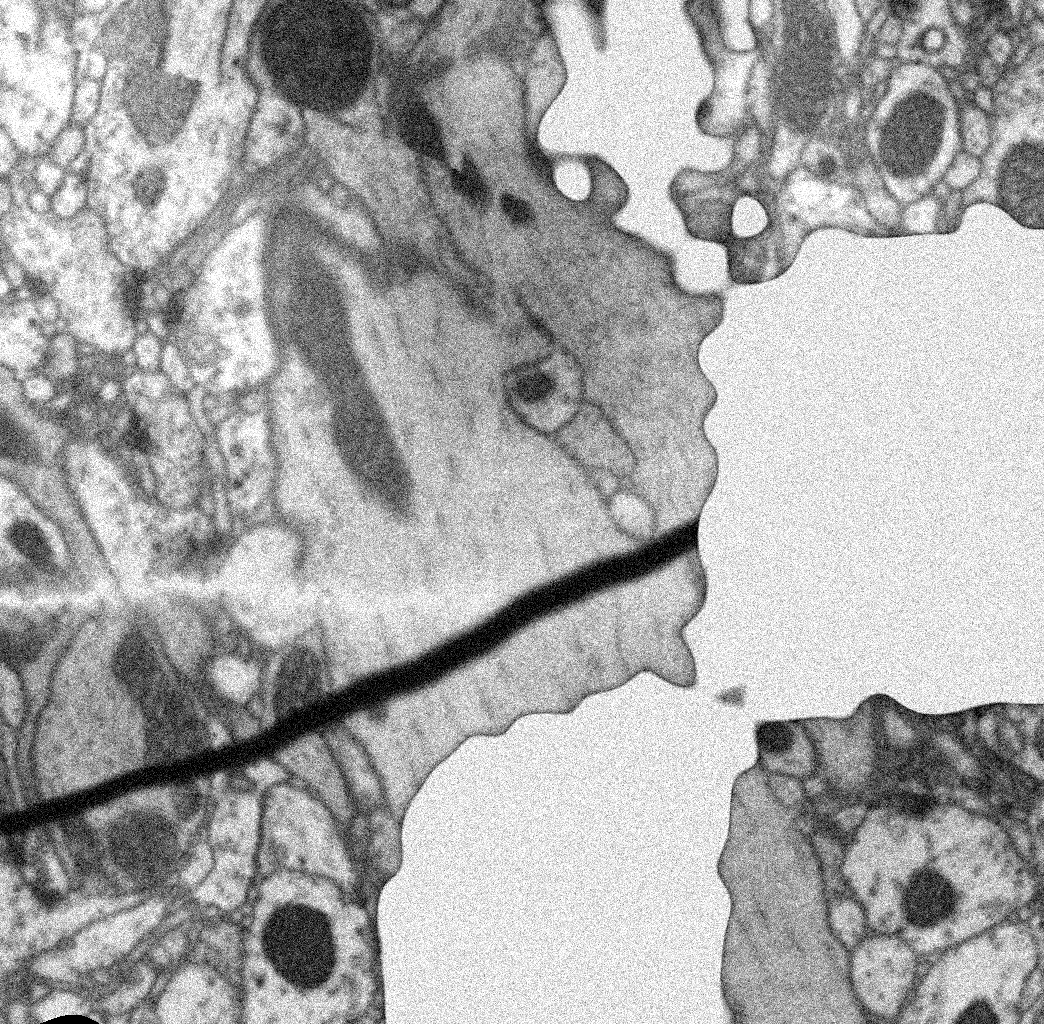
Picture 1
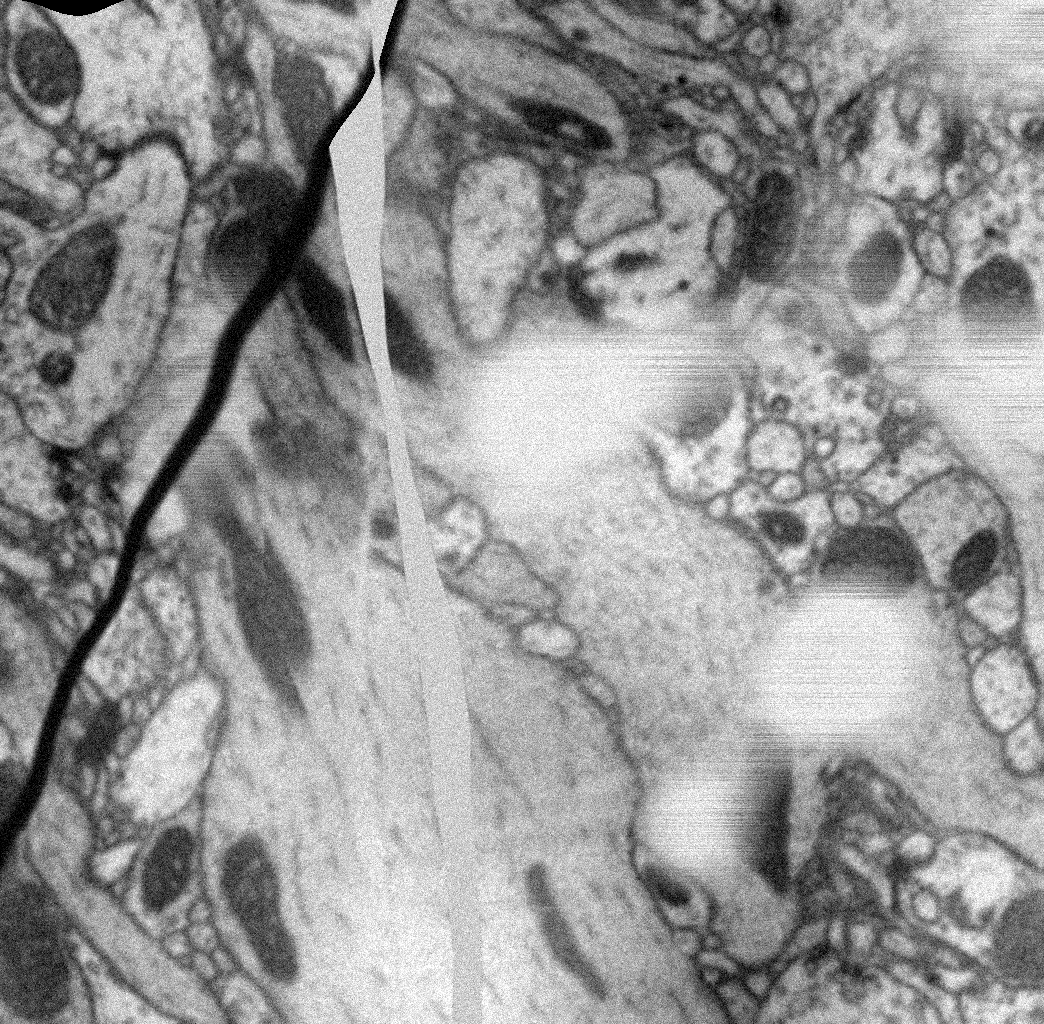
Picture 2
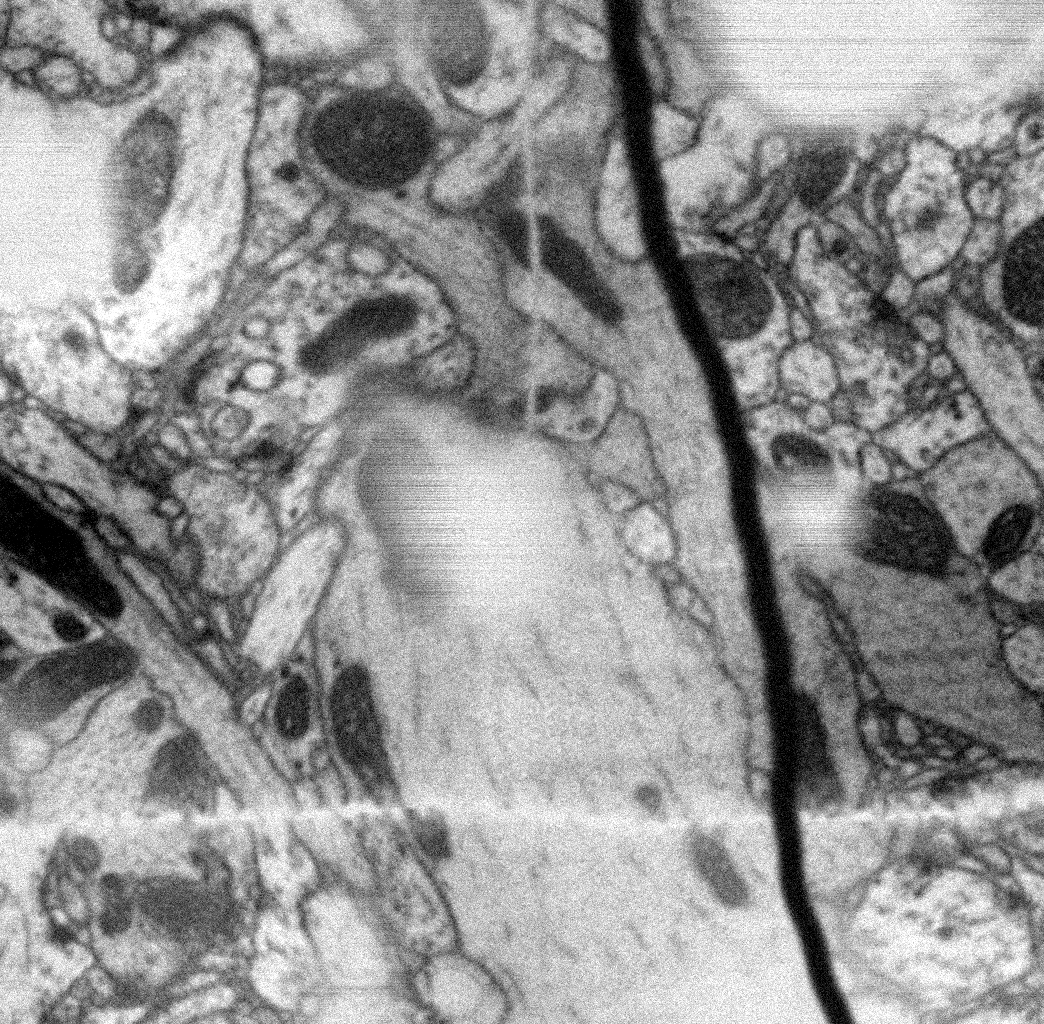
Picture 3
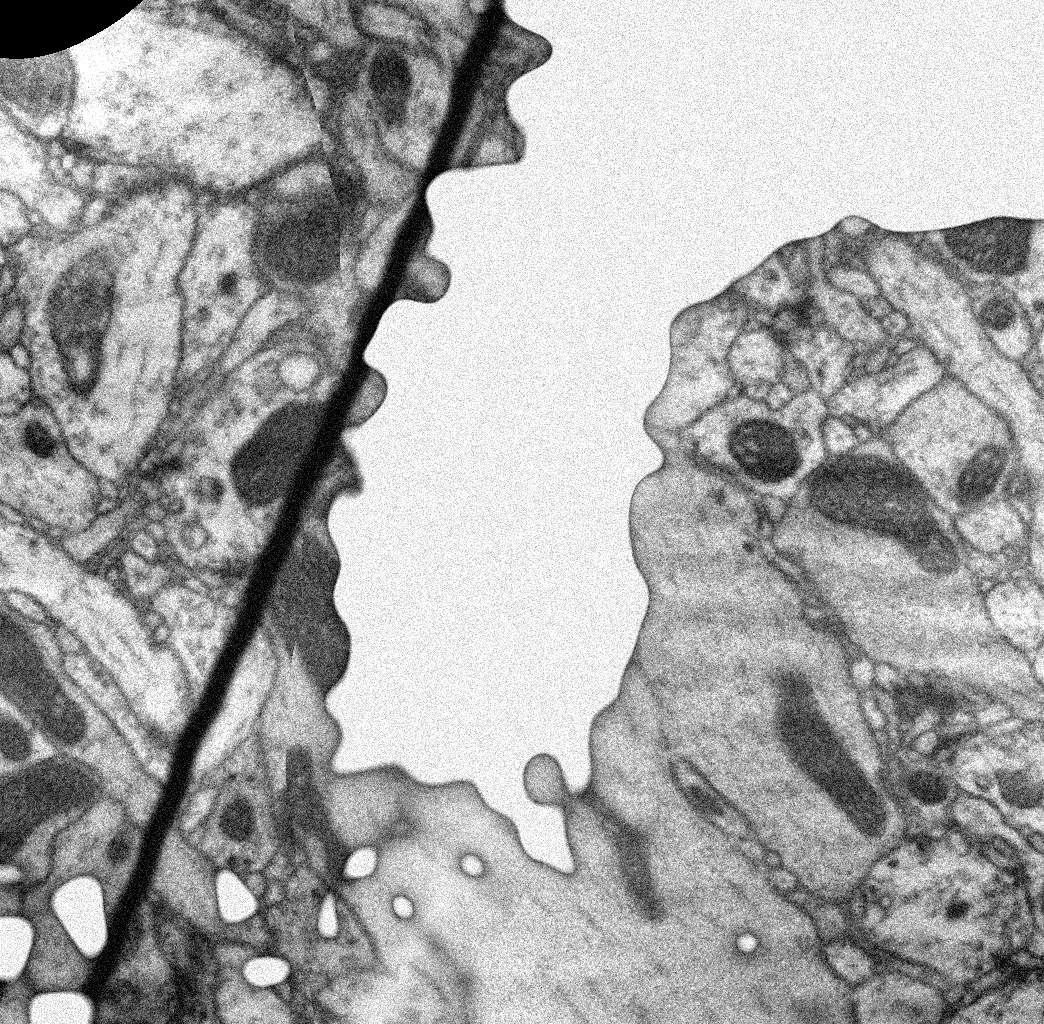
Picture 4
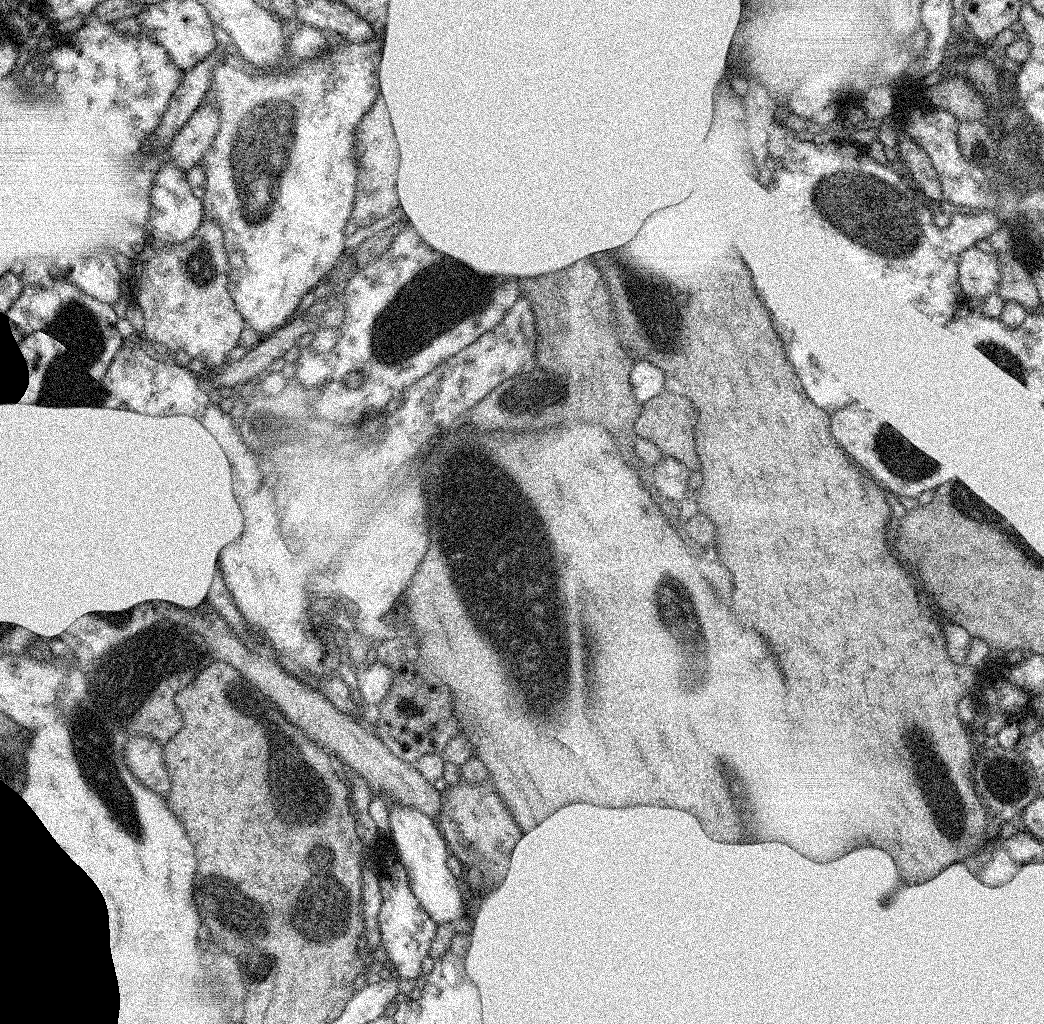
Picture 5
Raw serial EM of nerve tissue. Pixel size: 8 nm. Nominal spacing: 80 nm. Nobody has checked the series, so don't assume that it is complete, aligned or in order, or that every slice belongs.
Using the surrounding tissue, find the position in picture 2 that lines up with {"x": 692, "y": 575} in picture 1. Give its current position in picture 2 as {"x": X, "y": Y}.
{"x": 621, "y": 761}

